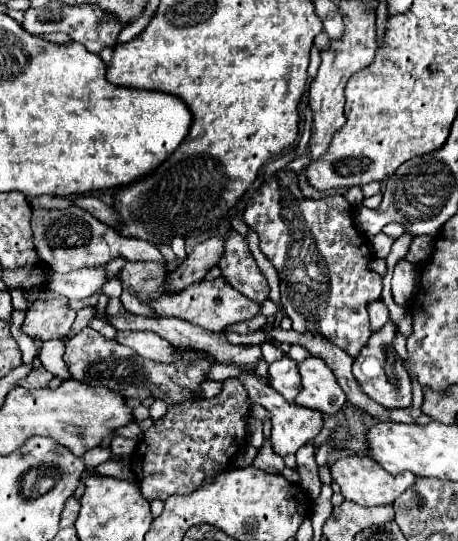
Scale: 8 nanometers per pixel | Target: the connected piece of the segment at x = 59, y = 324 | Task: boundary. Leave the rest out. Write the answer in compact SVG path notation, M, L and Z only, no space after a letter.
M48 289L41 290L30 310L26 312L26 320L22 330L30 338L50 340L64 338L74 324L76 312L68 305L68 298Z

